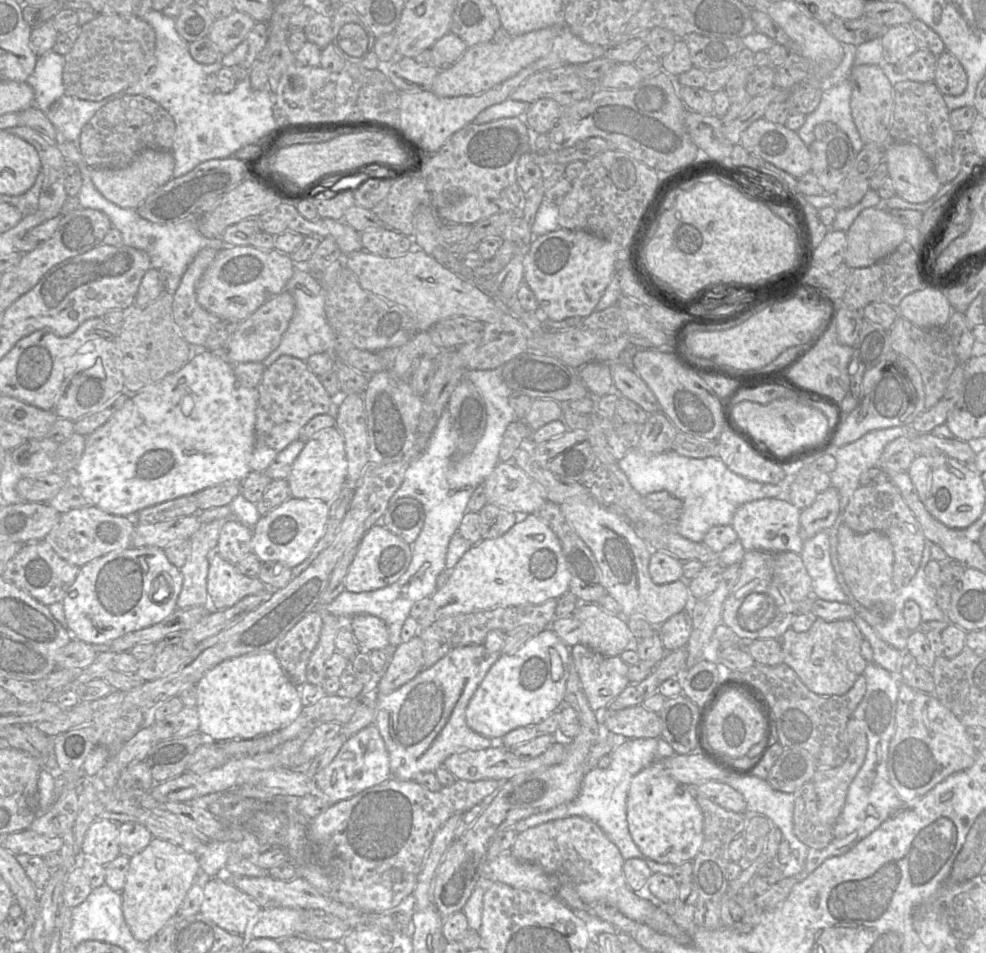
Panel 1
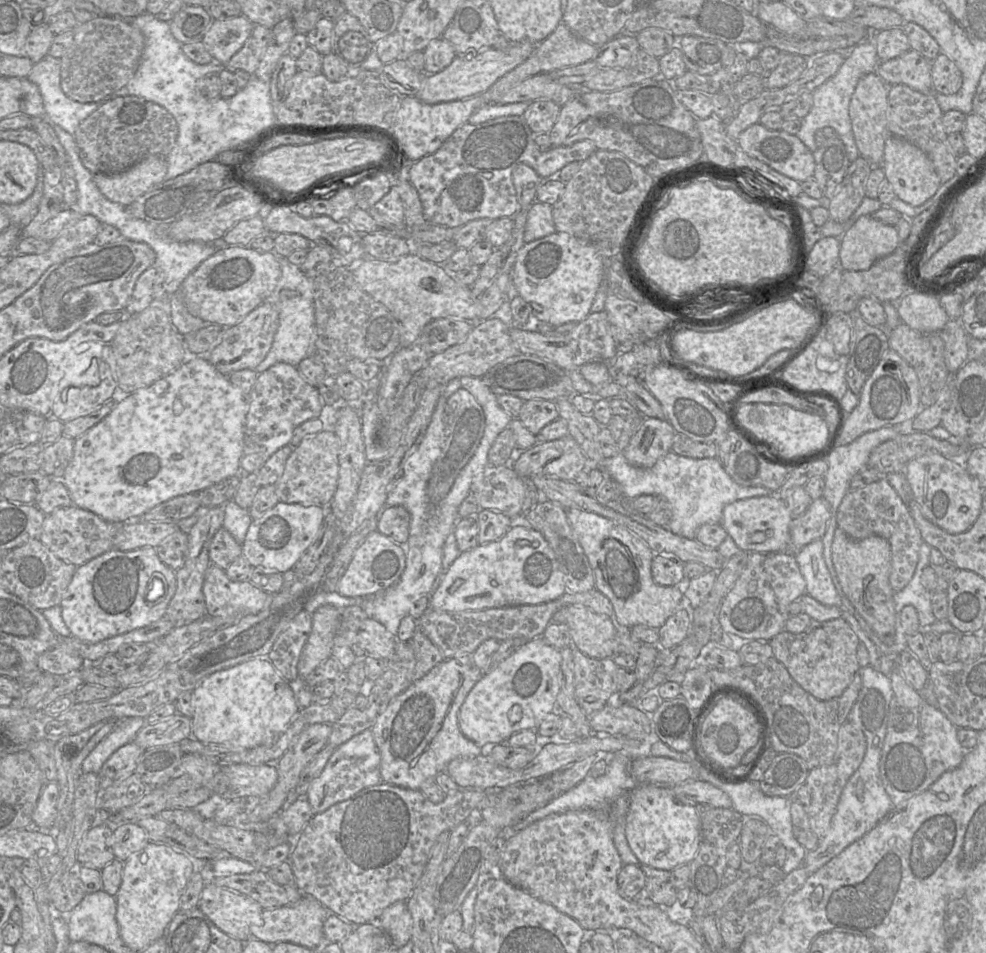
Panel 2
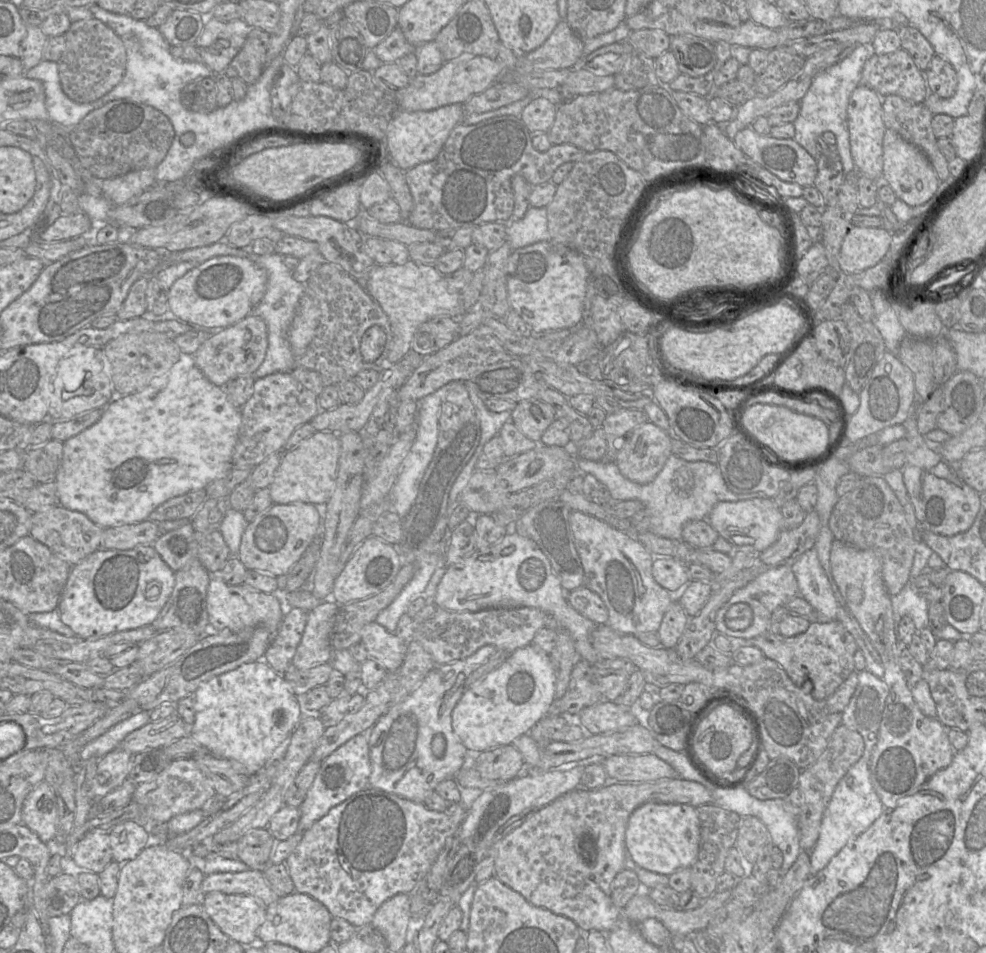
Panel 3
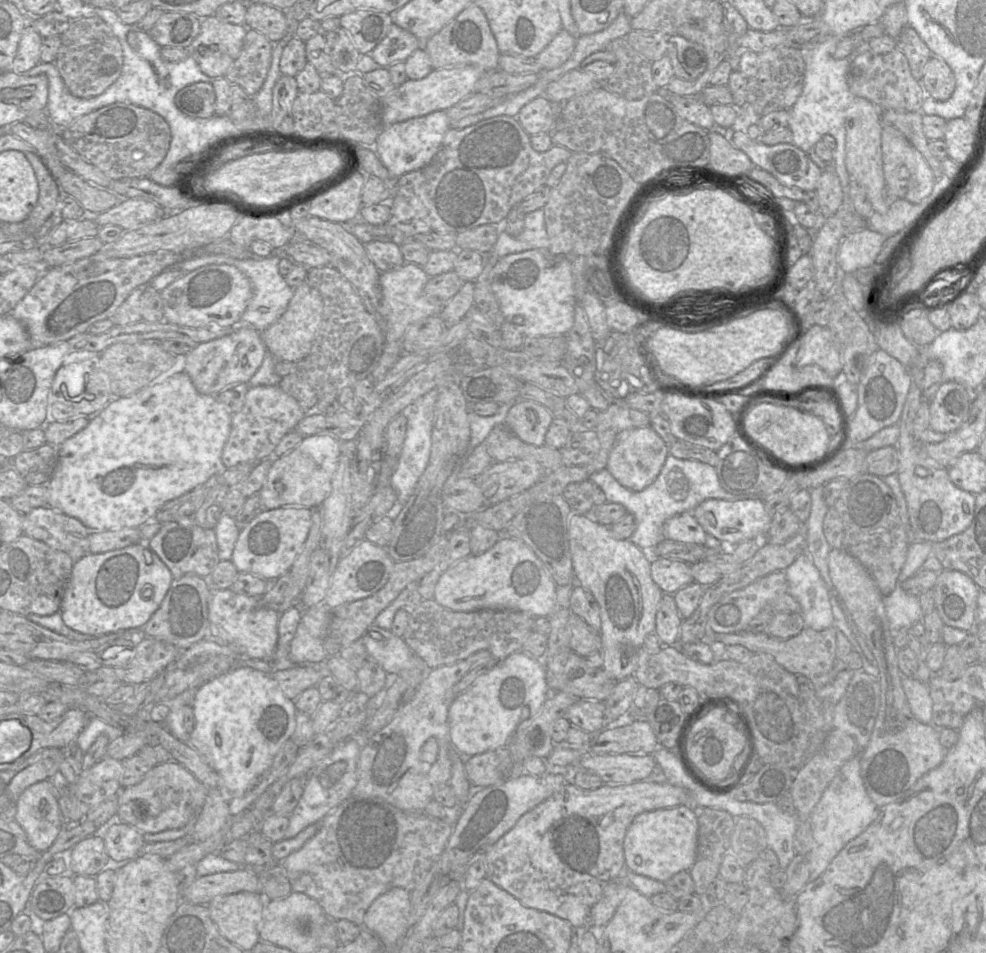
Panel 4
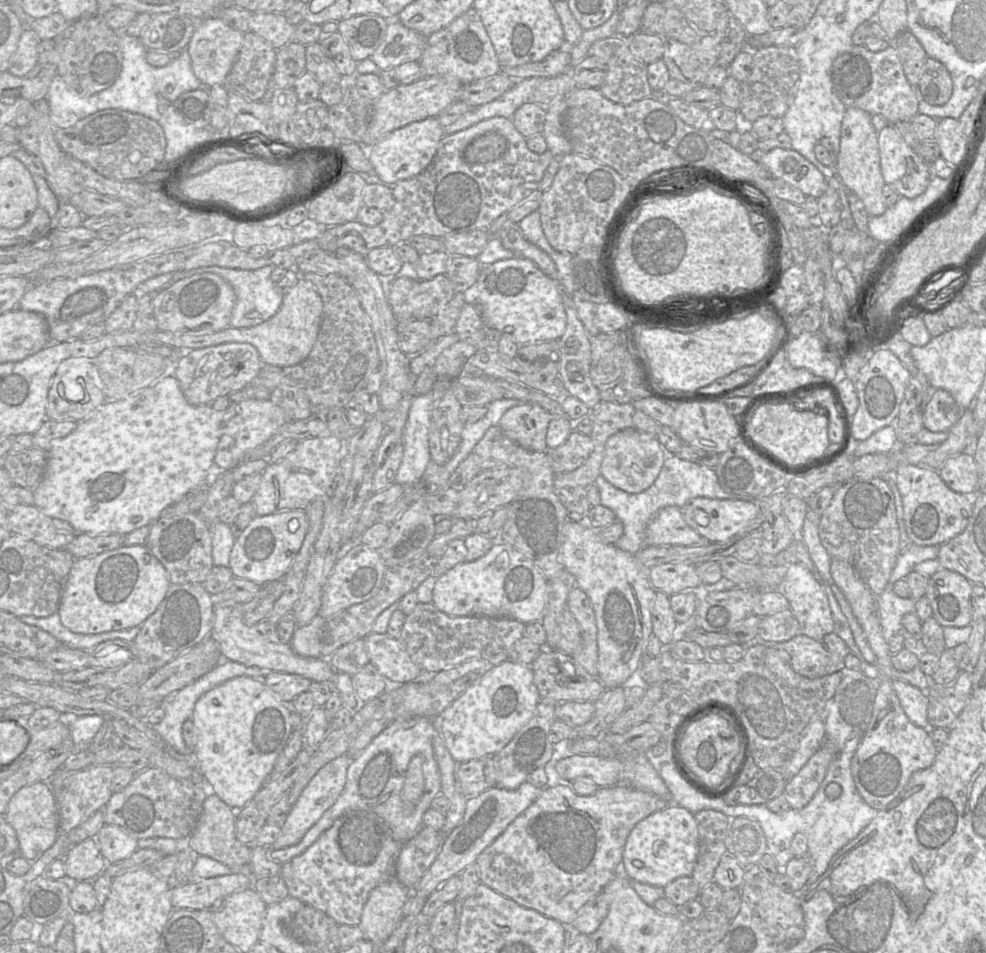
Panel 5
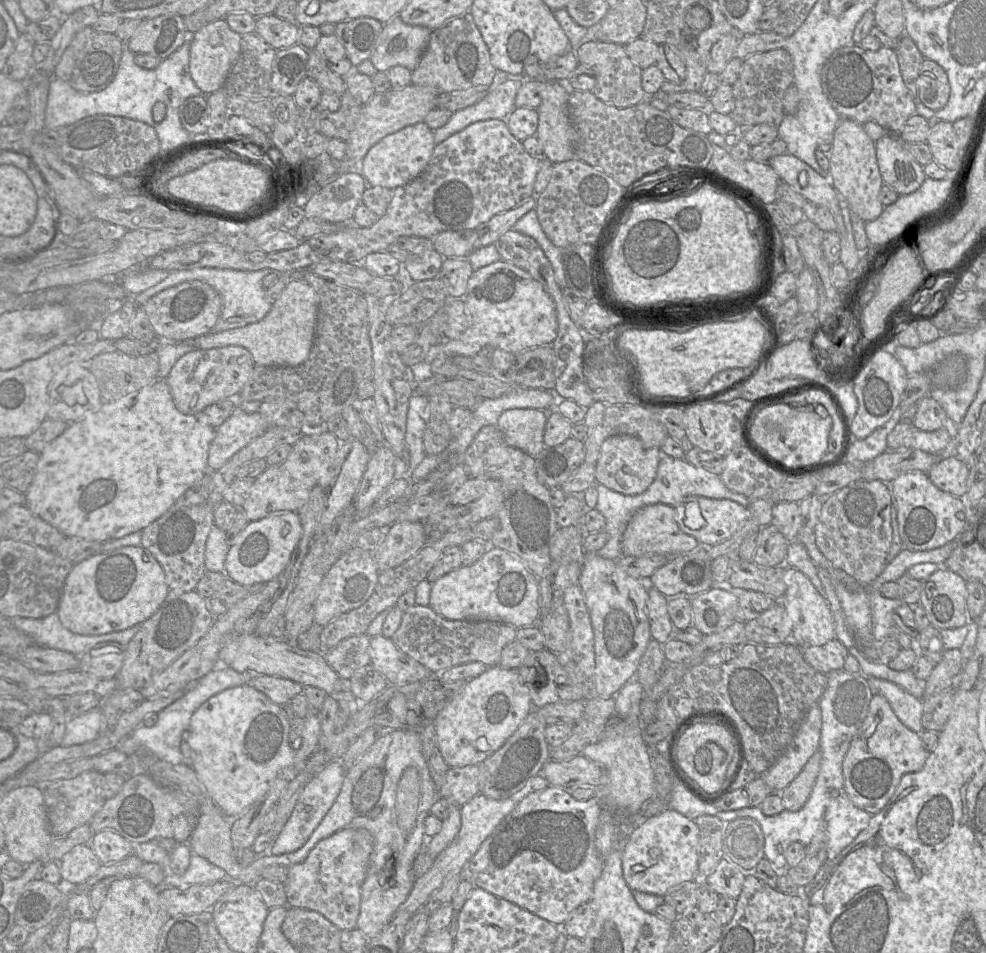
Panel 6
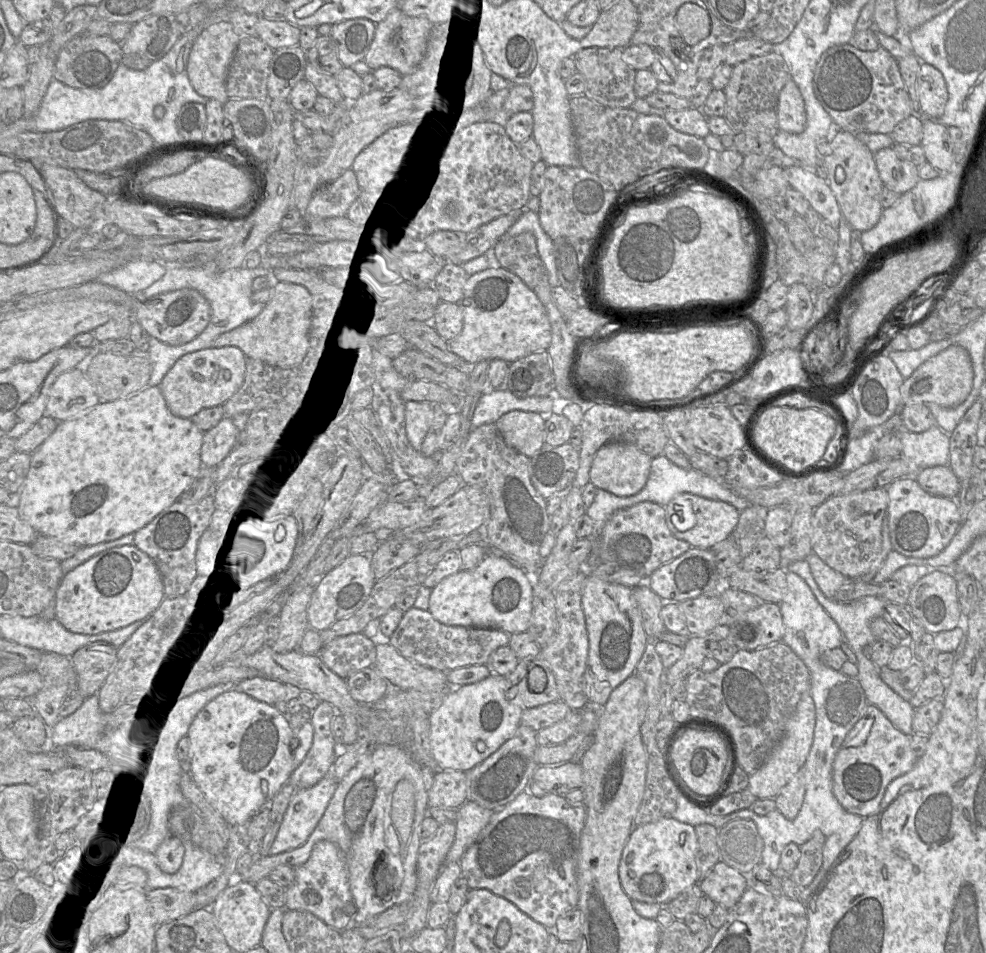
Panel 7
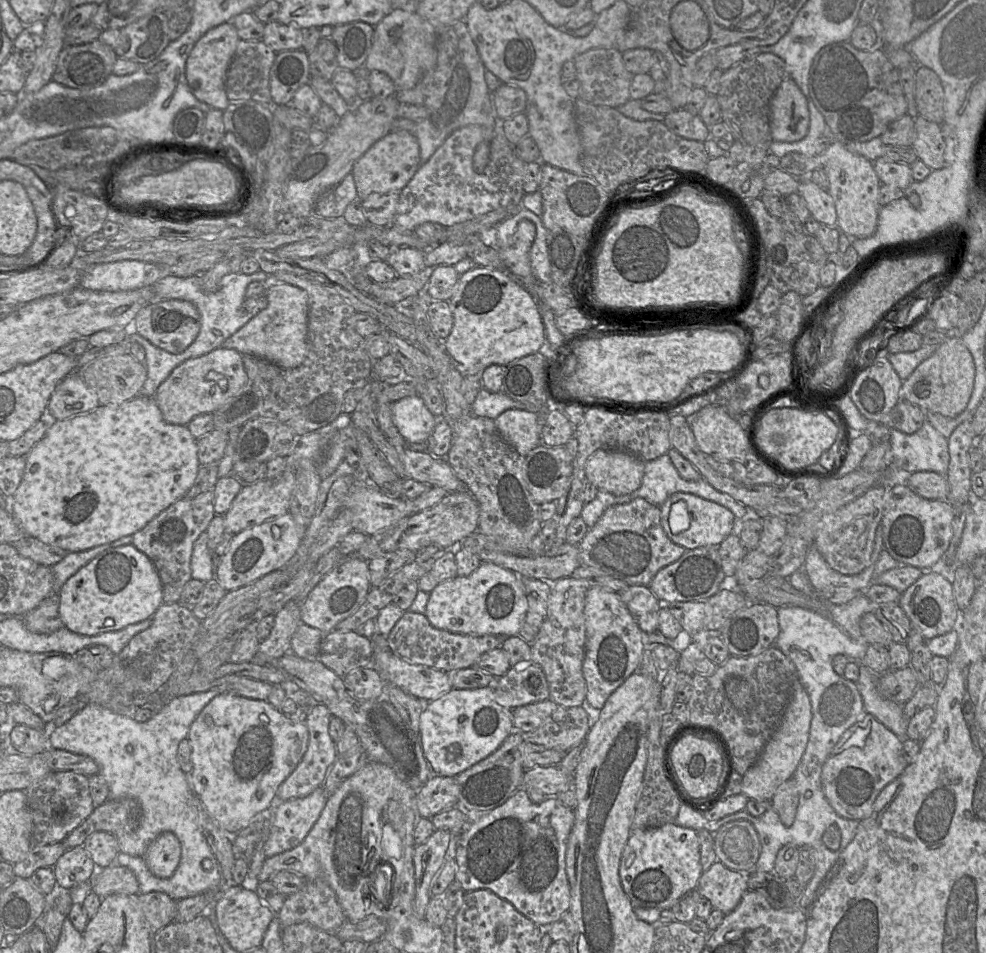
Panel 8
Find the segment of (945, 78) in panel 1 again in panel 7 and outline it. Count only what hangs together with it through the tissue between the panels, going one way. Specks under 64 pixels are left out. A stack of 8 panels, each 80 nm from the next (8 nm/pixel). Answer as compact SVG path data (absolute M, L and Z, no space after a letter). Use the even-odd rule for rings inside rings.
M921 62L916 79L916 93L921 112L930 118L940 118L948 101L943 74L934 66Z

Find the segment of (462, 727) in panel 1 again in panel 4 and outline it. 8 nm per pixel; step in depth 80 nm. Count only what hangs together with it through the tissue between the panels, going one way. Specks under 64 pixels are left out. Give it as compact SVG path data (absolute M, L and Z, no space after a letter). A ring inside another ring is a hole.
M480 650L464 660L430 669L409 702L362 747L356 767L357 784L351 796L379 797L404 811L424 811L435 789L448 783L451 776L447 717L456 697L453 687L470 669L491 657L488 650Z

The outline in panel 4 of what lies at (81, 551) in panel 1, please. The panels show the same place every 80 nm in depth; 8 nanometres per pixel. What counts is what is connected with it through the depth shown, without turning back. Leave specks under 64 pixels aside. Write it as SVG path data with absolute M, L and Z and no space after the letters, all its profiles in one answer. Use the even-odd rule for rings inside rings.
M49 506L23 514L22 528L25 535L67 553L73 561L88 553L88 536L92 530L79 519Z

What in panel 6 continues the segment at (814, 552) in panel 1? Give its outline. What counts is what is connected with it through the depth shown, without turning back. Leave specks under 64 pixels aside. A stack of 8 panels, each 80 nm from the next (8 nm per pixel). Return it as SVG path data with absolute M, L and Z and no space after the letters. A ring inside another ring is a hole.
M785 567L786 591L780 602L792 620L791 640L799 647L821 646L836 638L835 622L827 600L817 591L809 578L793 567Z

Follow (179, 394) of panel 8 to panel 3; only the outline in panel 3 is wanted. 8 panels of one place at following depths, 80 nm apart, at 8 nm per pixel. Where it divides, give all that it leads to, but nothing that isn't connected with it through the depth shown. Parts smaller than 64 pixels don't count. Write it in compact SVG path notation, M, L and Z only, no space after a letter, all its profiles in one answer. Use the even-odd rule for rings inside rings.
M250 313L239 322L212 333L193 355L194 364L213 384L223 387L244 375L253 375L264 361L268 348L268 328L259 316Z

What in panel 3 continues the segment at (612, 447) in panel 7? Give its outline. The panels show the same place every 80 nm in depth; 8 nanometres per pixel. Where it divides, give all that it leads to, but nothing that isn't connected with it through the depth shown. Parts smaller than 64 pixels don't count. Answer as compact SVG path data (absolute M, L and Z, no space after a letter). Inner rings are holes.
M648 420L626 435L614 462L625 478L647 484L655 479L671 454L670 434Z

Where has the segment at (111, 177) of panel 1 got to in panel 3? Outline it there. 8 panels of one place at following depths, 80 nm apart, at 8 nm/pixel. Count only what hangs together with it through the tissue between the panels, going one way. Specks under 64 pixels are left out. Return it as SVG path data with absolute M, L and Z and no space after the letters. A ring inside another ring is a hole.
M155 168L131 171L100 181L102 195L114 206L122 205L157 183Z

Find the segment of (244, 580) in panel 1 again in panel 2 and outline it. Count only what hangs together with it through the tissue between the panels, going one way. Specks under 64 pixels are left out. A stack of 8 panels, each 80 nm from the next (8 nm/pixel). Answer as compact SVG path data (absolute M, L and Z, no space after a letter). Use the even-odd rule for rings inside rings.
M210 564L203 584L203 593L206 601L207 615L224 619L224 626L237 623L249 614L256 614L267 607L273 594L268 593L250 581L232 581L228 578L225 570Z

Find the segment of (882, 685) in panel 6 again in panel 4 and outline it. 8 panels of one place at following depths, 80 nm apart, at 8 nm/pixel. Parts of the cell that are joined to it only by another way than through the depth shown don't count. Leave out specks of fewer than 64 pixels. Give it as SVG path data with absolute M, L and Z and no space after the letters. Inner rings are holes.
M902 677L902 687L914 717L924 724L932 724L933 702L928 684L913 677Z

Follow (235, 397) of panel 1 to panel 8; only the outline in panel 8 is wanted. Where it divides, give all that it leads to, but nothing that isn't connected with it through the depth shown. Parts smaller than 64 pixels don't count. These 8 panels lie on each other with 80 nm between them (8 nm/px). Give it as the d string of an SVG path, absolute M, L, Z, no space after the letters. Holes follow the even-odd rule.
M136 396L118 405L99 405L97 408L68 419L48 419L49 427L43 438L26 455L26 468L19 487L10 498L10 511L18 525L28 536L58 546L68 553L79 552L133 535L171 504L184 497L193 485L200 463L197 456L197 440L185 425L167 423L154 397Z

